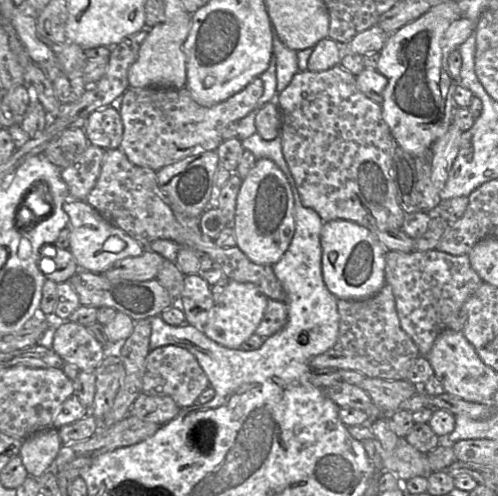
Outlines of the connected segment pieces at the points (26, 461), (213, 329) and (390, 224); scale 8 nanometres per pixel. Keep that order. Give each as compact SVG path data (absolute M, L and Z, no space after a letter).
M58 429L41 430L22 441L18 456L27 470L29 477L38 479L47 470L63 446Z
M229 280L228 284L210 312L204 334L216 343L230 349L240 346L253 334L261 323L268 304L265 294L252 283Z
M340 65L323 72L299 71L293 76L289 85L278 93L275 102L280 109L282 117L280 136L283 156L296 183L302 204L315 210L324 222L337 219L347 220L367 228L372 233L400 229L405 212L398 203L396 186L391 178L392 159L396 148L399 146L383 118L381 105L369 99L357 88L356 76Z

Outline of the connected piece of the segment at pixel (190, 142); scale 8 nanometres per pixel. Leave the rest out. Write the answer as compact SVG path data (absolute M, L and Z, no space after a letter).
M254 78L230 98L206 107L198 104L186 87L129 87L116 103L123 123L122 140L118 148L131 163L155 171L189 155L216 150L224 141L222 132L225 128L258 109L263 90L261 79Z

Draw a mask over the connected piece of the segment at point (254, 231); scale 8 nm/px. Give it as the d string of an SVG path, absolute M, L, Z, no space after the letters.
M257 159L243 179L233 225L236 246L257 264L274 265L286 252L295 232L294 197L289 183L270 159Z

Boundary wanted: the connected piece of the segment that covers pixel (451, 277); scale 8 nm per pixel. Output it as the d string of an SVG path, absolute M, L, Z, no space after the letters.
M435 249L409 253L387 251L385 281L392 288L402 329L417 345L420 356L425 357L442 332L462 332L461 308L482 283L467 254L454 256Z

